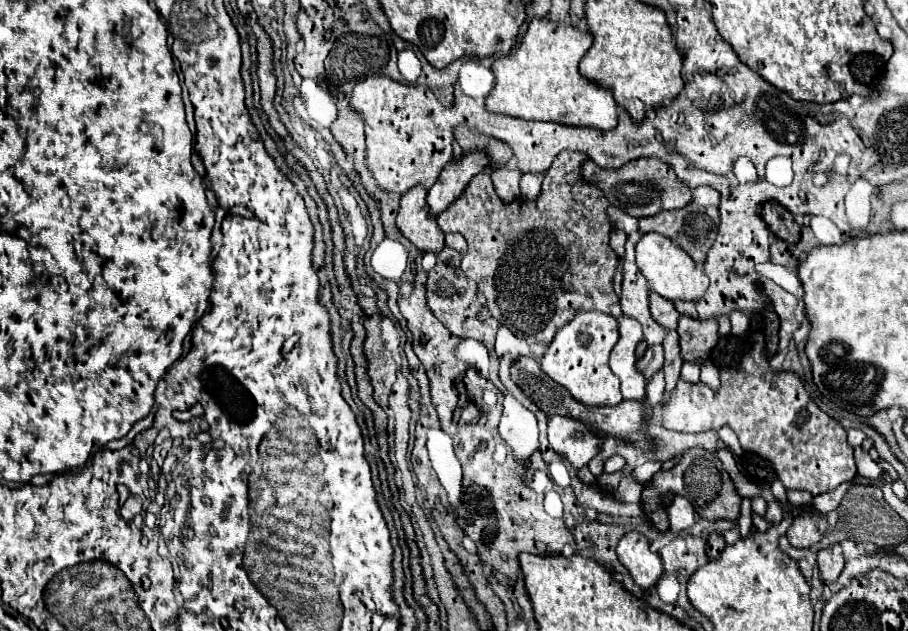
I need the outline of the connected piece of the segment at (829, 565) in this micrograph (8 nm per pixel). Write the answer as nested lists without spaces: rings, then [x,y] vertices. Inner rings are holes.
[[[836,543],[836,545],[830,545],[822,551],[818,551],[818,567],[820,567],[820,573],[826,581],[836,581],[844,569],[842,547]]]

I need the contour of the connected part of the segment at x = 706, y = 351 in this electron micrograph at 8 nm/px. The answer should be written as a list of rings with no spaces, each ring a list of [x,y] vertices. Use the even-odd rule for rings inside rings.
[[[682,315],[678,335],[684,361],[704,361],[718,343],[718,319],[692,319],[690,315]]]

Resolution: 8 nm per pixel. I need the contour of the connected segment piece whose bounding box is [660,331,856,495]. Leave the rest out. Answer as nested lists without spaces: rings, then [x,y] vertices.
[[[756,331],[752,335],[750,347],[744,349],[738,367],[720,367],[720,387],[718,389],[712,389],[704,385],[702,381],[688,383],[684,379],[678,379],[676,387],[670,393],[670,399],[660,405],[660,413],[662,413],[662,425],[672,431],[700,433],[700,431],[710,431],[710,429],[718,431],[720,427],[728,425],[730,429],[736,431],[744,447],[772,461],[778,473],[778,479],[784,483],[786,489],[802,489],[812,495],[820,495],[856,477],[852,447],[846,441],[844,427],[814,403],[814,399],[804,389],[804,383],[796,373],[770,369],[770,359],[766,355],[766,343],[764,343],[762,331]]]

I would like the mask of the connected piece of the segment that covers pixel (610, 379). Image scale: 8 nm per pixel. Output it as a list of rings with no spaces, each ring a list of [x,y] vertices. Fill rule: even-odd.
[[[576,311],[574,319],[568,321],[552,339],[548,351],[542,355],[542,371],[556,383],[566,387],[574,399],[584,405],[618,405],[622,401],[620,381],[610,371],[610,351],[618,341],[618,321],[612,315],[600,311]]]

